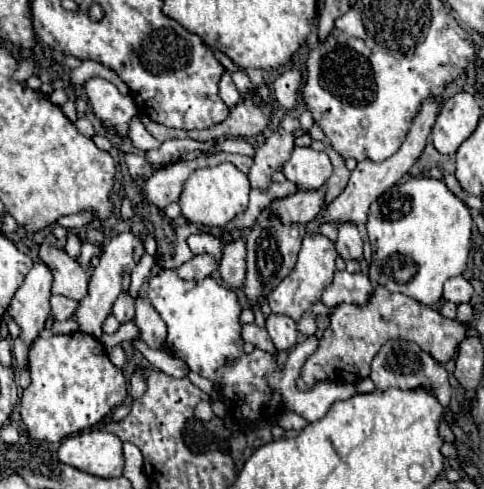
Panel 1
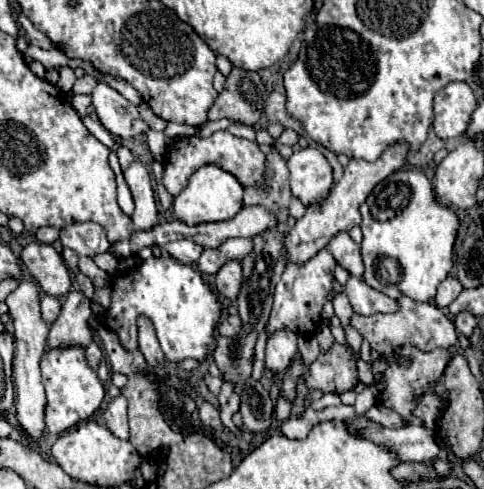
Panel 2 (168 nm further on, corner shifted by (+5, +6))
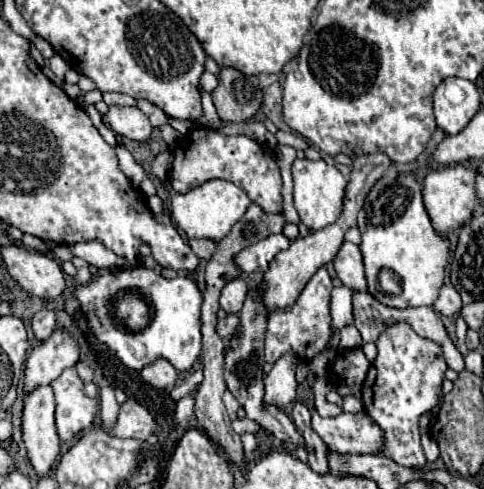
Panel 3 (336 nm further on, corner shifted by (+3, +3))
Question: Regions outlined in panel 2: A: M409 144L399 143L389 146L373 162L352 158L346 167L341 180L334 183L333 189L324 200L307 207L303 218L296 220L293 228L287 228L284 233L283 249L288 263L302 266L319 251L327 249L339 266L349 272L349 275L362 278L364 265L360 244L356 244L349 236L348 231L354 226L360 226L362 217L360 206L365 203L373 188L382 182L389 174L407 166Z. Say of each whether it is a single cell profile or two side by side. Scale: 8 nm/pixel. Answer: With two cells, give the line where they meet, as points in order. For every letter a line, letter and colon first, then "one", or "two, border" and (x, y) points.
A: two, border (347, 232), (339, 231), (328, 242), (326, 248)

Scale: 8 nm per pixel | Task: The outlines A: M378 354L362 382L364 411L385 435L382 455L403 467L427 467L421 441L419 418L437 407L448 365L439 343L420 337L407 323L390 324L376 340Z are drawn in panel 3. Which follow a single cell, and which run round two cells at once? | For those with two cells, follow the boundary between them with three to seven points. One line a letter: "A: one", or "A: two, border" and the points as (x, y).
A: one

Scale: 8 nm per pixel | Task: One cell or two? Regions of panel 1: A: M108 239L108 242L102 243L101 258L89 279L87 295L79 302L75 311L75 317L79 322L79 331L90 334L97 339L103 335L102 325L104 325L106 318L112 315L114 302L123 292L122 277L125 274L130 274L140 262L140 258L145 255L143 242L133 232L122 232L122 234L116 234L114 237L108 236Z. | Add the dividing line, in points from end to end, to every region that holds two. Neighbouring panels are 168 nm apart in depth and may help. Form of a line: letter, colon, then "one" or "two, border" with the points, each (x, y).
A: one

